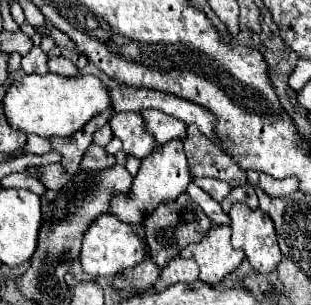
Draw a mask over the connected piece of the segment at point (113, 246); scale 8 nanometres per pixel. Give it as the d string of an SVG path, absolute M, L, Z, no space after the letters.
M105 213L95 219L95 223L87 229L87 235L83 237L83 247L79 261L83 265L83 271L89 273L91 277L115 277L121 271L129 271L131 267L137 267L145 257L149 255L149 249L145 247L143 239L135 233L135 229L117 219L111 213Z

